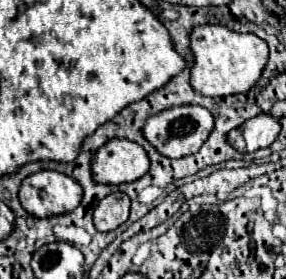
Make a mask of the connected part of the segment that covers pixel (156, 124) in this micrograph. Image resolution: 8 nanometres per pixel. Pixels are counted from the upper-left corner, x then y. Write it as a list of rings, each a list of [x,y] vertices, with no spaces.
[[[181,105],[181,107],[171,107],[171,109],[165,109],[153,117],[147,119],[145,123],[145,137],[147,141],[165,157],[171,157],[171,159],[181,159],[181,157],[187,157],[187,155],[193,155],[201,149],[201,145],[207,141],[209,133],[213,131],[213,115],[205,109],[205,107],[199,107],[199,105]]]

